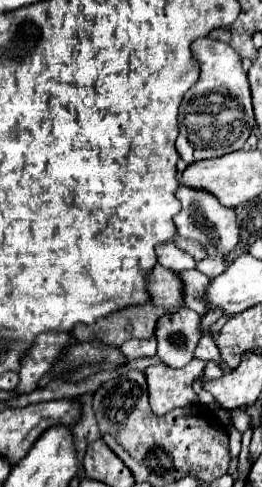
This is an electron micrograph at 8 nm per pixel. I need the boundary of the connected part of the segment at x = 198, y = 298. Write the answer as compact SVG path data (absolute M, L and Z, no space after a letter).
M197 269L191 271L181 271L179 273L183 287L185 287L185 303L189 309L193 309L195 313L199 313L201 317L205 317L209 313L209 309L205 309L205 289L209 287L209 277L205 277L203 273L199 273Z

